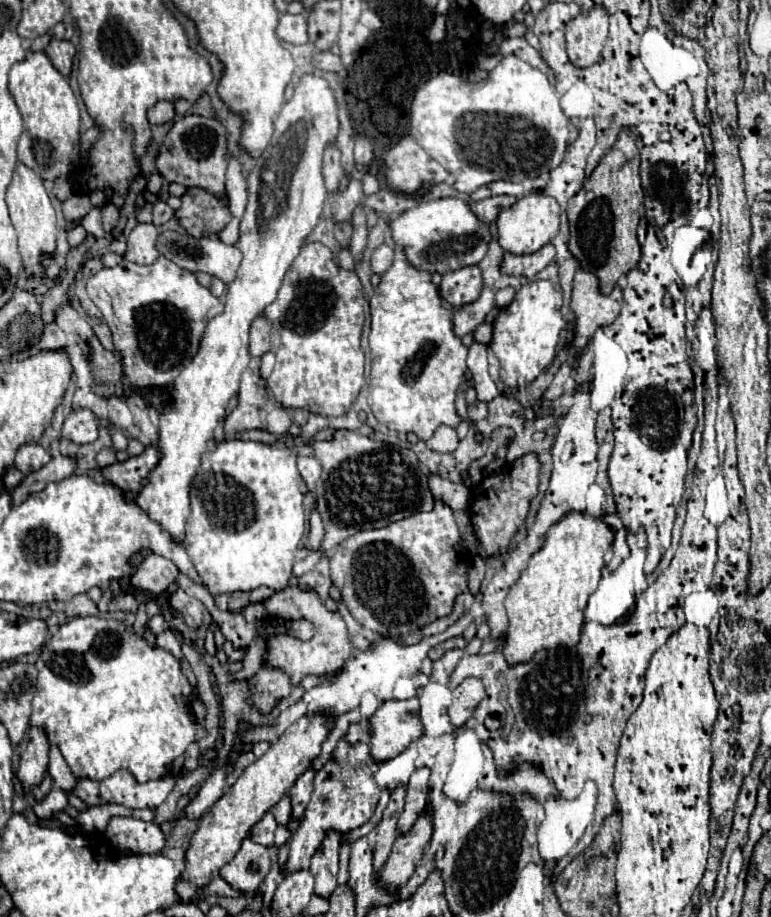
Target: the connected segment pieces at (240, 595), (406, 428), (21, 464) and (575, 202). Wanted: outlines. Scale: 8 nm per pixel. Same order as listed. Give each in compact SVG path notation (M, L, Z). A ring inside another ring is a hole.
M242 590L232 592L228 604L230 604L230 606L228 606L230 612L242 612L242 610L250 604L250 594L248 594L248 592L242 592Z
M394 260L390 270L382 276L380 286L370 296L370 313L372 374L368 404L376 420L396 432L414 432L420 440L428 440L440 424L456 426L460 422L460 416L456 414L454 406L456 390L466 390L472 380L466 366L468 348L452 332L452 312L442 306L440 292L432 284L430 274L414 268L412 264L408 264L408 260Z
M24 444L16 452L16 468L26 476L28 472L40 470L44 464L50 462L50 454L40 444Z
M624 128L590 174L582 190L568 202L570 220L570 252L588 272L600 278L600 290L610 294L618 278L630 272L640 260L636 226L644 216L644 192L640 186L640 154L630 128Z

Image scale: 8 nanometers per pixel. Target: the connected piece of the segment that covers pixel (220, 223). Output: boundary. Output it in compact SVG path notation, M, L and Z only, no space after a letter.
M190 188L182 196L182 208L176 210L176 218L190 236L202 238L220 232L232 216L226 200L218 200L206 190Z

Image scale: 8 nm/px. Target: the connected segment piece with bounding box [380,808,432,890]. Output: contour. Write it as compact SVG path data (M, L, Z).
M426 808L410 832L400 834L392 846L392 854L386 860L380 880L388 890L400 888L412 876L416 864L422 860L424 848L432 838L432 808Z

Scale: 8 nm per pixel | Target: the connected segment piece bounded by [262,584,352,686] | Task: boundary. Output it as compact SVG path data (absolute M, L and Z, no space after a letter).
M296 584L296 586L288 586L286 590L280 590L280 592L272 594L262 604L264 604L266 612L274 618L306 618L316 626L316 634L308 642L302 642L302 640L290 638L290 636L280 636L280 634L268 638L264 662L284 670L296 686L300 686L304 676L332 674L332 672L340 670L344 660L352 654L352 644L350 644L348 630L346 630L346 624L344 624L342 616L334 610L328 610L324 606L324 602L320 600L318 592L312 592L310 588L300 588Z

